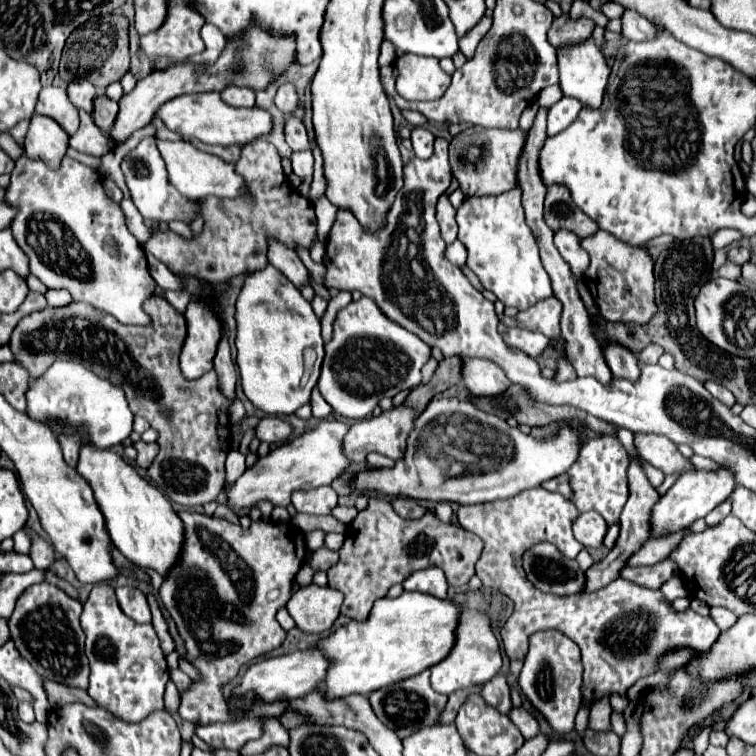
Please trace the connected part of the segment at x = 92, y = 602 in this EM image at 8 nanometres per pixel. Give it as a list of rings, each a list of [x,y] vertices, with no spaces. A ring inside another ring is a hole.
[[[95,585],[83,605],[81,627],[87,635],[85,653],[91,665],[87,693],[97,701],[99,707],[111,711],[123,721],[141,721],[151,711],[163,709],[163,693],[165,683],[169,681],[169,669],[151,623],[139,625],[131,621],[131,617],[119,609],[115,589],[111,585]]]

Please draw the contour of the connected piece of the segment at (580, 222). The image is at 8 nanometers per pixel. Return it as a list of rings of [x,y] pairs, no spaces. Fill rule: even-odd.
[[[551,185],[545,197],[545,223],[553,229],[567,229],[579,239],[589,237],[599,231],[595,221],[591,221],[573,201],[563,185]]]

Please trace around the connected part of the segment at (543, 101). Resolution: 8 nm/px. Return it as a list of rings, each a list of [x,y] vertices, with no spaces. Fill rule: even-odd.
[[[559,84],[542,89],[537,95],[537,103],[542,107],[551,107],[563,96]]]

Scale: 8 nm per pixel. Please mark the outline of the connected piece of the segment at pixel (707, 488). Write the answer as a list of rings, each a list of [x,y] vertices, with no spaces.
[[[721,467],[715,473],[707,471],[689,471],[683,473],[677,483],[655,503],[655,509],[651,511],[651,537],[663,537],[677,531],[685,531],[691,527],[693,521],[703,519],[709,511],[713,511],[719,503],[723,503],[735,489],[735,479],[731,471]]]

